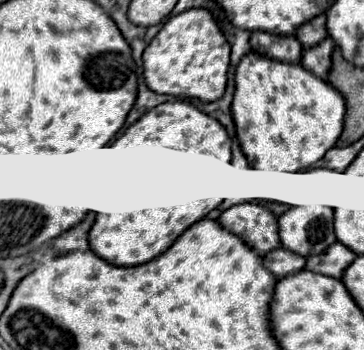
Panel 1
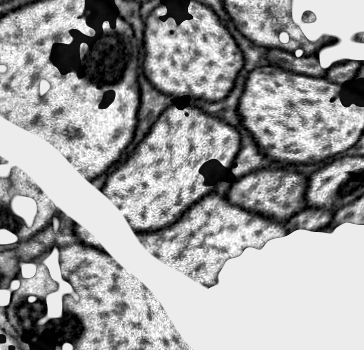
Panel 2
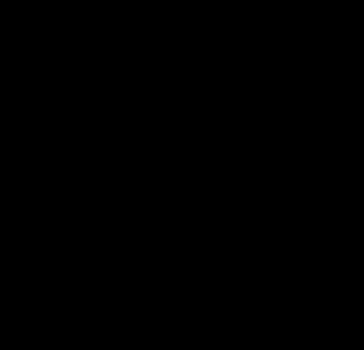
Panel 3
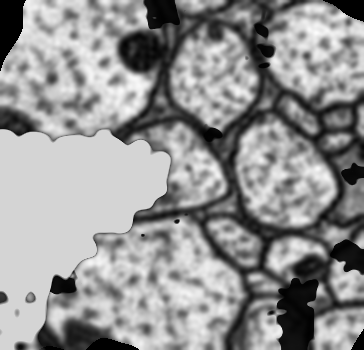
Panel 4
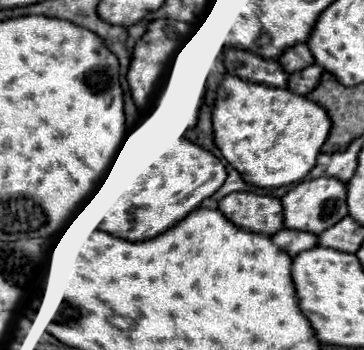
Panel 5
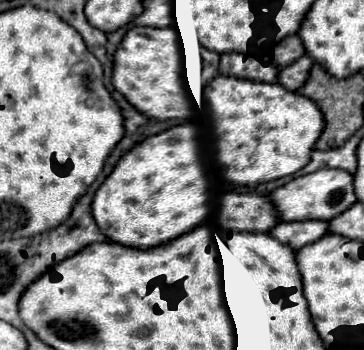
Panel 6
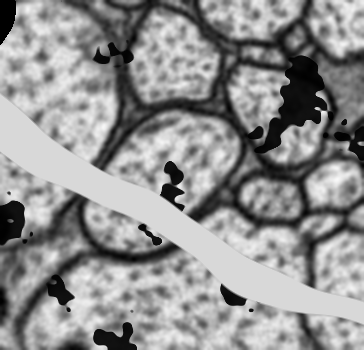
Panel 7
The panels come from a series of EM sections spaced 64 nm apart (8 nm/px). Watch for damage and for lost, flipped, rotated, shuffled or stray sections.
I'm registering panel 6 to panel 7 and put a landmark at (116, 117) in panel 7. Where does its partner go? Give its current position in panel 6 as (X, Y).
(119, 130)

